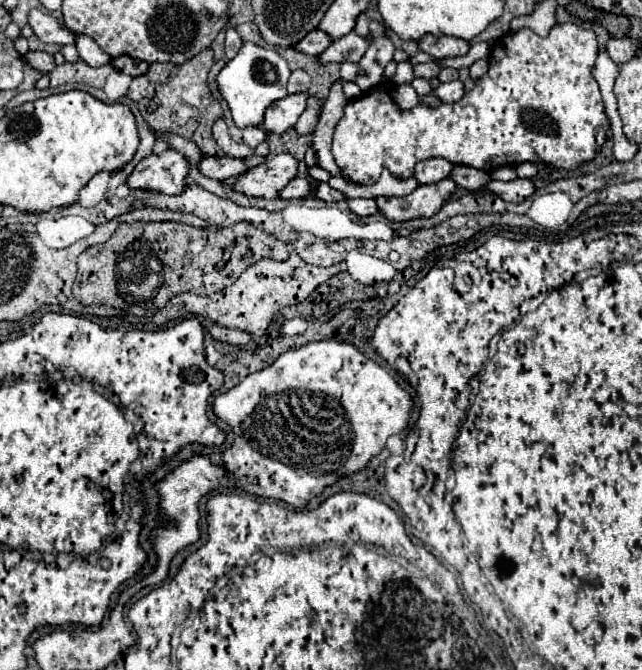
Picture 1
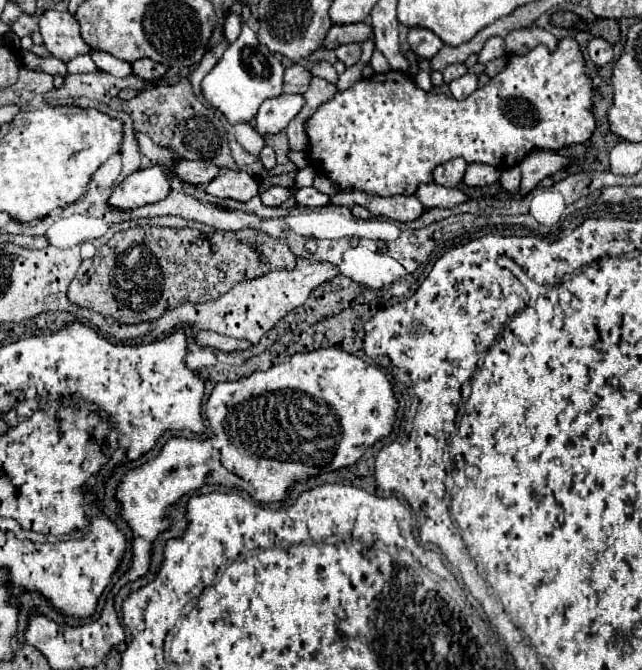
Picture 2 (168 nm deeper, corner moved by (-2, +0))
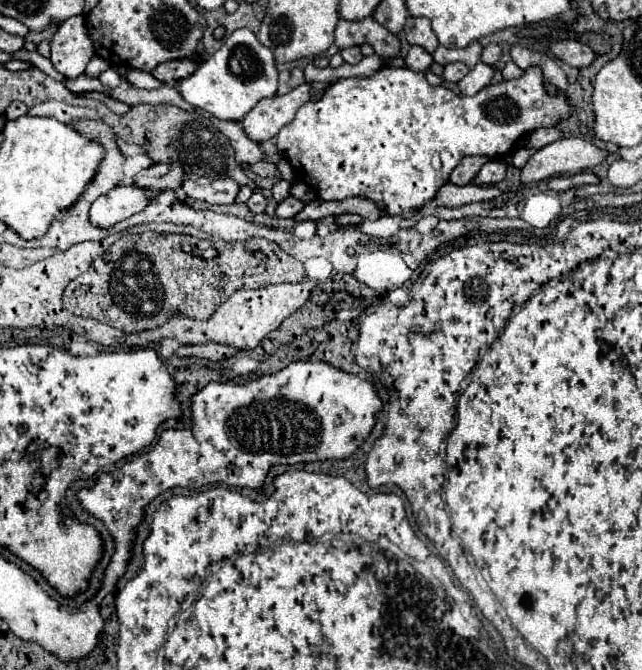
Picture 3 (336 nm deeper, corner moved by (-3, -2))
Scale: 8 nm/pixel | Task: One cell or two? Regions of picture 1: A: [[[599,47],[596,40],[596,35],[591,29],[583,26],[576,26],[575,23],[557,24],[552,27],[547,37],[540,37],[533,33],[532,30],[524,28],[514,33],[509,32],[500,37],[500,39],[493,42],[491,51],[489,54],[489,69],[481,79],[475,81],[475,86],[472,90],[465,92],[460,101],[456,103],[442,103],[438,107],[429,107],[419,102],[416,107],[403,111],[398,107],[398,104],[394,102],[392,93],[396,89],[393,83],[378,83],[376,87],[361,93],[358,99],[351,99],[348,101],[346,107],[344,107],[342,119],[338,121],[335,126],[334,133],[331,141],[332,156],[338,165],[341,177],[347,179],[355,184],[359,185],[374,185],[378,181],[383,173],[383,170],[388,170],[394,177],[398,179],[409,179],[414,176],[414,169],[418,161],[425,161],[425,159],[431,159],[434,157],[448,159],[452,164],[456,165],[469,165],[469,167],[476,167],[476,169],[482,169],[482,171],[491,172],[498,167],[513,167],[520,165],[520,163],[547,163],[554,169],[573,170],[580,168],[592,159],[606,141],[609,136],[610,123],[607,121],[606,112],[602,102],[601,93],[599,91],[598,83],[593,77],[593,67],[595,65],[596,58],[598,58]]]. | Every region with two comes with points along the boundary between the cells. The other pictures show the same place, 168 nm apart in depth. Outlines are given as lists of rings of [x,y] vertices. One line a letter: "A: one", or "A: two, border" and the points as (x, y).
A: one

